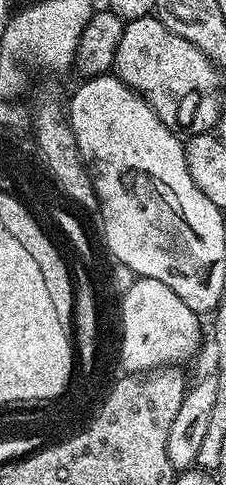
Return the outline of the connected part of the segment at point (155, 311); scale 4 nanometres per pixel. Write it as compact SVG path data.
M136 277L133 287L125 291L121 304L121 318L123 317L123 333L118 341L123 344L123 357L127 357L126 366L132 375L150 373L164 367L175 367L179 361L187 361L195 353L199 345L200 318L189 308L165 283L157 283L157 279Z

